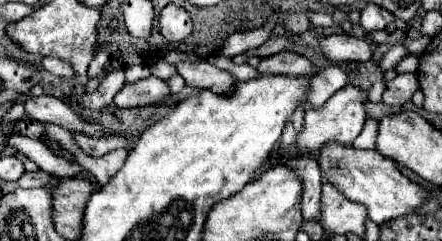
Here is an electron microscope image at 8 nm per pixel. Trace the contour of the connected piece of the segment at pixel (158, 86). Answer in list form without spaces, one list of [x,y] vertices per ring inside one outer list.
[[[149,76],[143,80],[137,80],[133,84],[125,84],[115,96],[115,106],[119,108],[137,108],[137,106],[149,106],[157,100],[165,98],[169,94],[169,88],[163,80]]]

